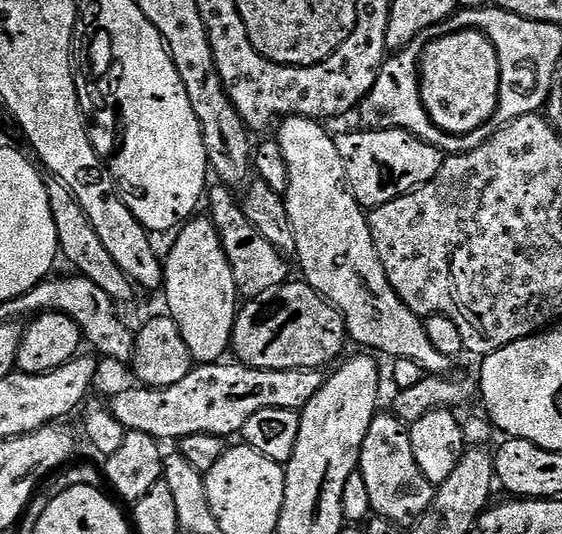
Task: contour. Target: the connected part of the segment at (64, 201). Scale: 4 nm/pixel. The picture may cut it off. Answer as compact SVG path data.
M41 169L40 175L42 184L46 184L46 196L50 200L54 228L58 228L59 253L62 255L63 261L65 258L76 269L73 271L79 277L94 280L94 284L98 284L98 288L102 288L102 292L106 292L106 296L110 296L113 302L123 304L123 302L130 301L134 283L126 276L126 272L122 272L122 268L118 268L114 256L110 256L110 252L106 252L94 224L90 224L86 212L82 212L78 200L70 192L70 188L66 188L66 184L62 184L62 180L58 180L58 176L54 176L54 172Z

